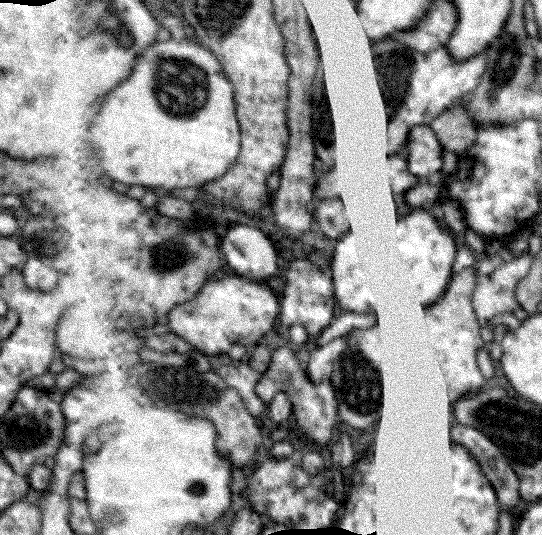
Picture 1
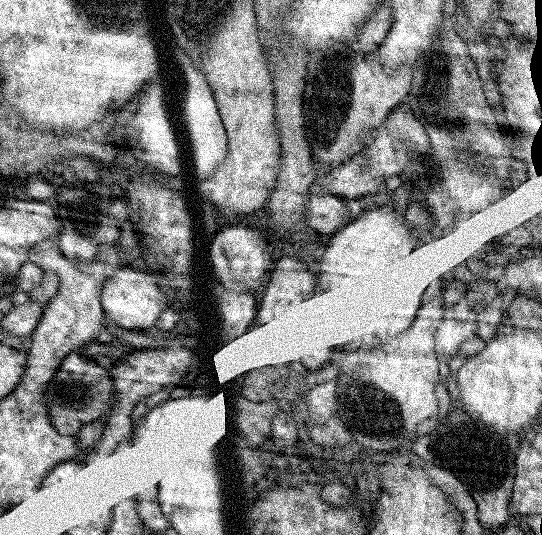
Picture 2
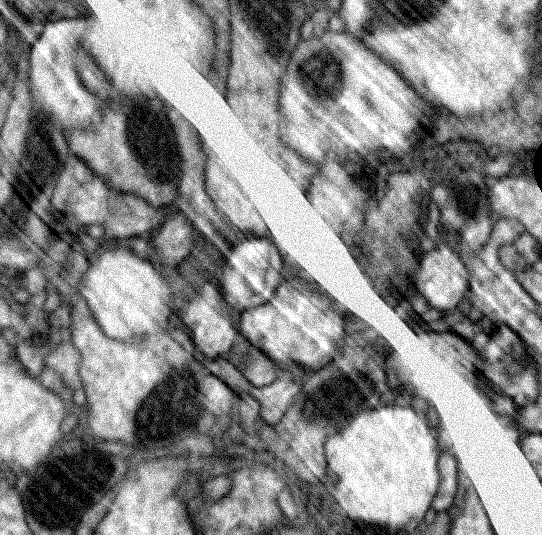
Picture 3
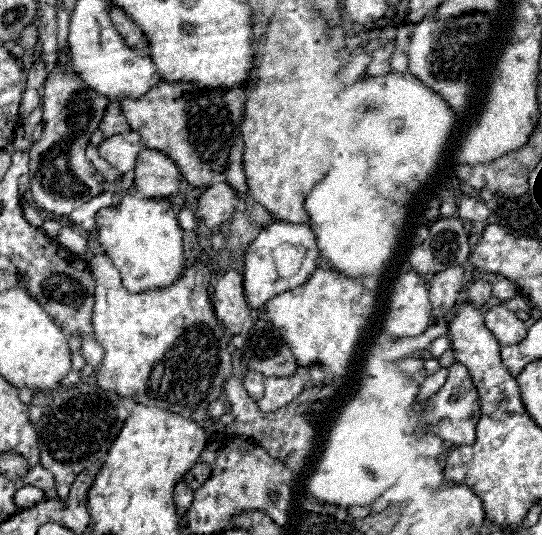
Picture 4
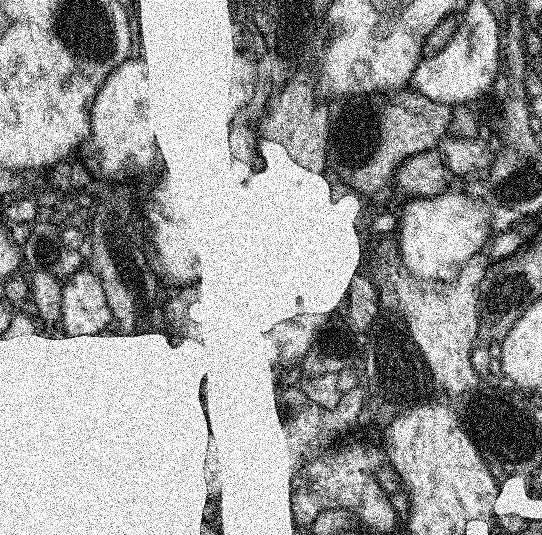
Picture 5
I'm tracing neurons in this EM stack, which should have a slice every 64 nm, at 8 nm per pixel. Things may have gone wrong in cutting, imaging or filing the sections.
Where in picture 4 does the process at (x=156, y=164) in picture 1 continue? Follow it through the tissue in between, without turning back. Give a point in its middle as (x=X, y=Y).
(x=413, y=137)

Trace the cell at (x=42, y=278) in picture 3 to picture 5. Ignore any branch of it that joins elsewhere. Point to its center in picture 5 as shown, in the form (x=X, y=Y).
(x=504, y=247)

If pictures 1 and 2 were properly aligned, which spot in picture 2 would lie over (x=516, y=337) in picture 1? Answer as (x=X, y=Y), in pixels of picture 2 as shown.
(x=471, y=368)

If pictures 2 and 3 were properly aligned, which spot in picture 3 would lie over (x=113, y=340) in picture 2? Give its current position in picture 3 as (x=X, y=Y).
(x=468, y=320)

